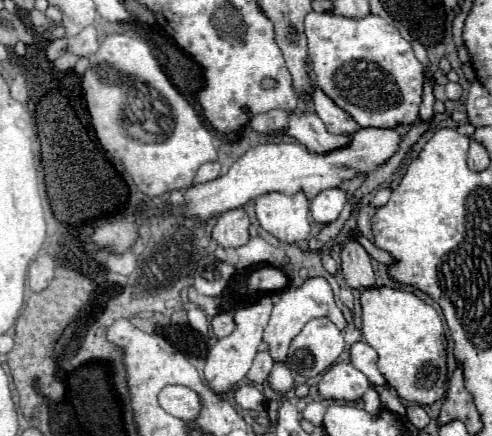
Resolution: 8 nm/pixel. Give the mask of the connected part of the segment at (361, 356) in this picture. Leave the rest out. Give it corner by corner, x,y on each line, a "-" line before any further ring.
364,340
356,342
350,350
350,358
352,358
352,364
362,372
366,374
366,378
372,382
372,384
378,384
378,386
384,386
386,380
380,376
378,368
376,368
376,360
378,360
378,354
372,346
368,346

